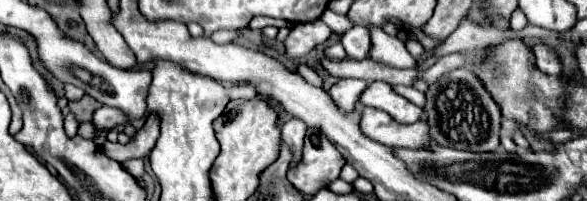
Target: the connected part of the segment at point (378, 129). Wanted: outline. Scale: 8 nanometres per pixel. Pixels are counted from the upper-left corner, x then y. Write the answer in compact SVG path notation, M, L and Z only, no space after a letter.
M363 107L361 129L365 131L365 135L371 135L371 139L377 139L379 143L389 143L391 147L423 149L433 145L425 117L421 117L421 121L417 123L403 125L391 119L391 115L387 115L381 109Z

